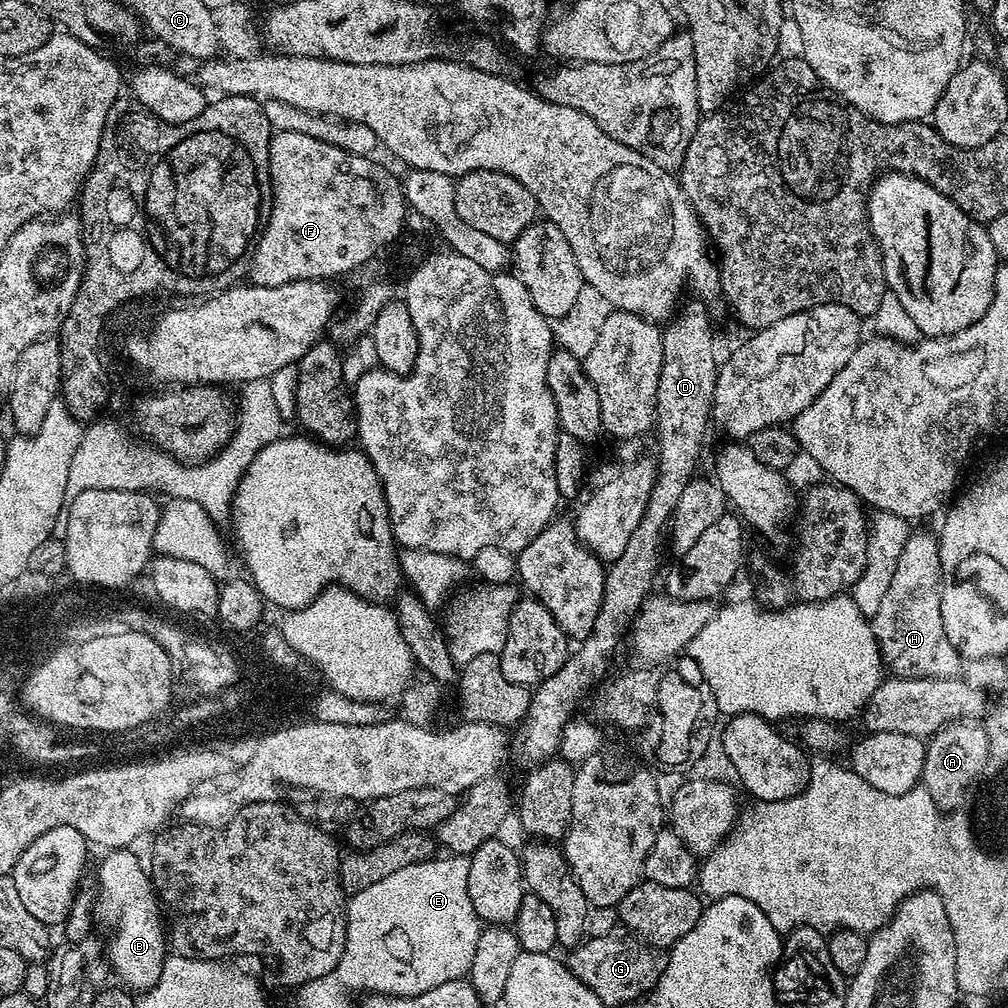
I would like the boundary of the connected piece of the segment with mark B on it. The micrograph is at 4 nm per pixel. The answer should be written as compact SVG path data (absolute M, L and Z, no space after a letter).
M125 847L107 853L100 866L100 893L94 896L94 916L106 927L116 928L108 944L108 960L120 975L119 983L143 994L158 982L170 948L166 943L162 905L152 887L149 869L132 852L131 847Z

